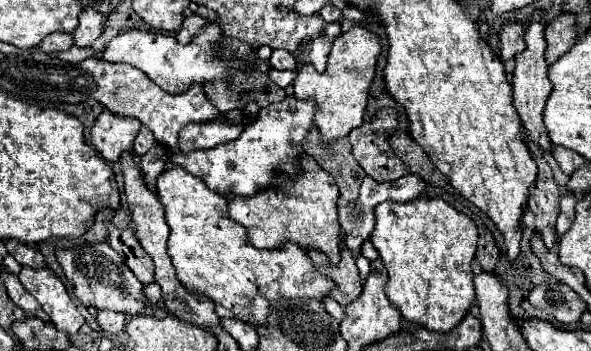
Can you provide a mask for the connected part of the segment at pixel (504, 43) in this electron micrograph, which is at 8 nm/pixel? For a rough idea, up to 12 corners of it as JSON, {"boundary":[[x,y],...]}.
{"boundary":[[522,24],[504,26],[500,56],[512,60],[524,50]]}

